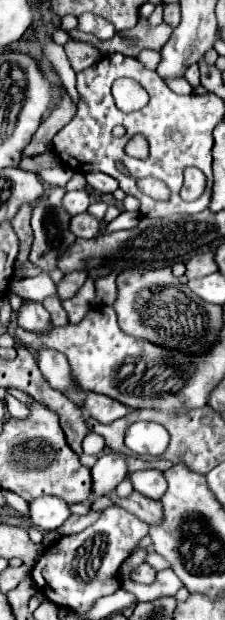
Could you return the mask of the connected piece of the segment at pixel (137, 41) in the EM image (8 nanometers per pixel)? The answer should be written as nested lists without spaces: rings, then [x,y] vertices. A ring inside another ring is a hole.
[[[144,18],[138,20],[138,24],[132,30],[124,30],[124,32],[116,32],[114,38],[110,38],[110,42],[98,42],[96,38],[92,38],[90,34],[84,34],[80,30],[70,30],[68,36],[70,40],[80,40],[80,42],[90,42],[94,44],[94,48],[98,48],[102,54],[110,54],[110,52],[120,52],[126,56],[136,58],[142,50],[150,48],[150,50],[160,50],[168,38],[172,34],[172,28],[168,24],[160,24],[156,28],[150,28],[148,22]]]

